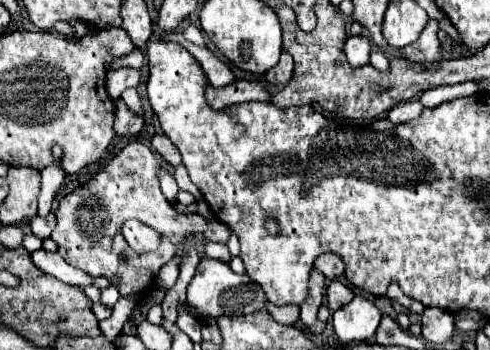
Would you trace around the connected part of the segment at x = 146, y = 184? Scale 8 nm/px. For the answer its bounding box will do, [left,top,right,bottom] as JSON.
[52,143,230,297]

